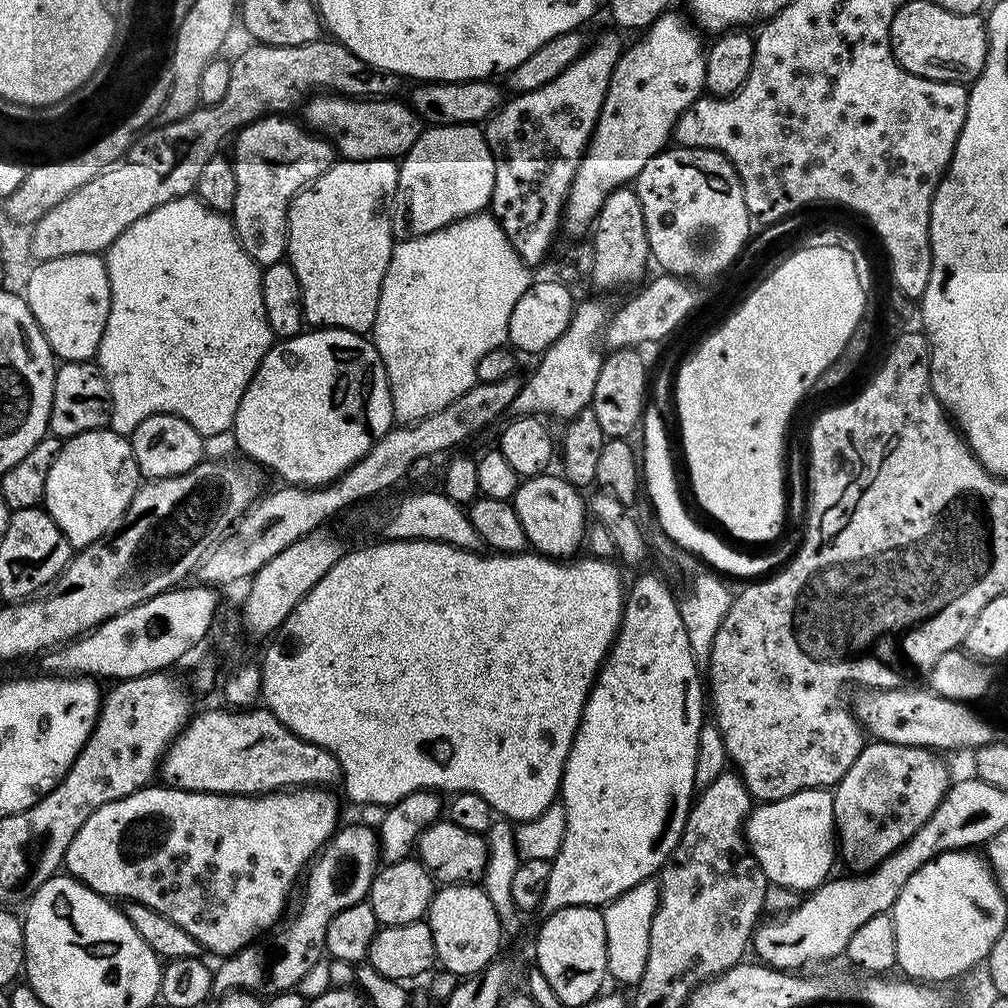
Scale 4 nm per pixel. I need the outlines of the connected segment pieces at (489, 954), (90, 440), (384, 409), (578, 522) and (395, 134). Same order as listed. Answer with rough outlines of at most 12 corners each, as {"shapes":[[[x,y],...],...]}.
{"shapes":[[[479,883],[437,887],[427,910],[439,967],[467,978],[497,959]],[[111,428],[61,443],[44,510],[73,549],[119,523],[140,485]],[[273,343],[234,431],[249,461],[321,486],[393,427],[375,344]],[[563,475],[521,479],[510,503],[539,555],[572,558],[590,512]],[[322,92],[305,125],[352,161],[402,158],[424,129],[394,98]]]}

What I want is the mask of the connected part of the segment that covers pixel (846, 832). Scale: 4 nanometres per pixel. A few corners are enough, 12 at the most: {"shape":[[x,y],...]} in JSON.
{"shape":[[865,743],[832,792],[838,856],[872,871],[938,810],[931,748]]}

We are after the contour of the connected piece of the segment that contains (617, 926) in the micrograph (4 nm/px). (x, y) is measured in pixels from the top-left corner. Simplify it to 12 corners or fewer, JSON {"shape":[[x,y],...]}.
{"shape":[[645,882],[603,909],[608,976],[636,986],[660,890]]}

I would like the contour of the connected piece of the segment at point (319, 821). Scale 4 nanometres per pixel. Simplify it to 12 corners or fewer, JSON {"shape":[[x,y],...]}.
{"shape":[[167,786],[74,834],[67,875],[227,958],[336,833],[324,786]]}

